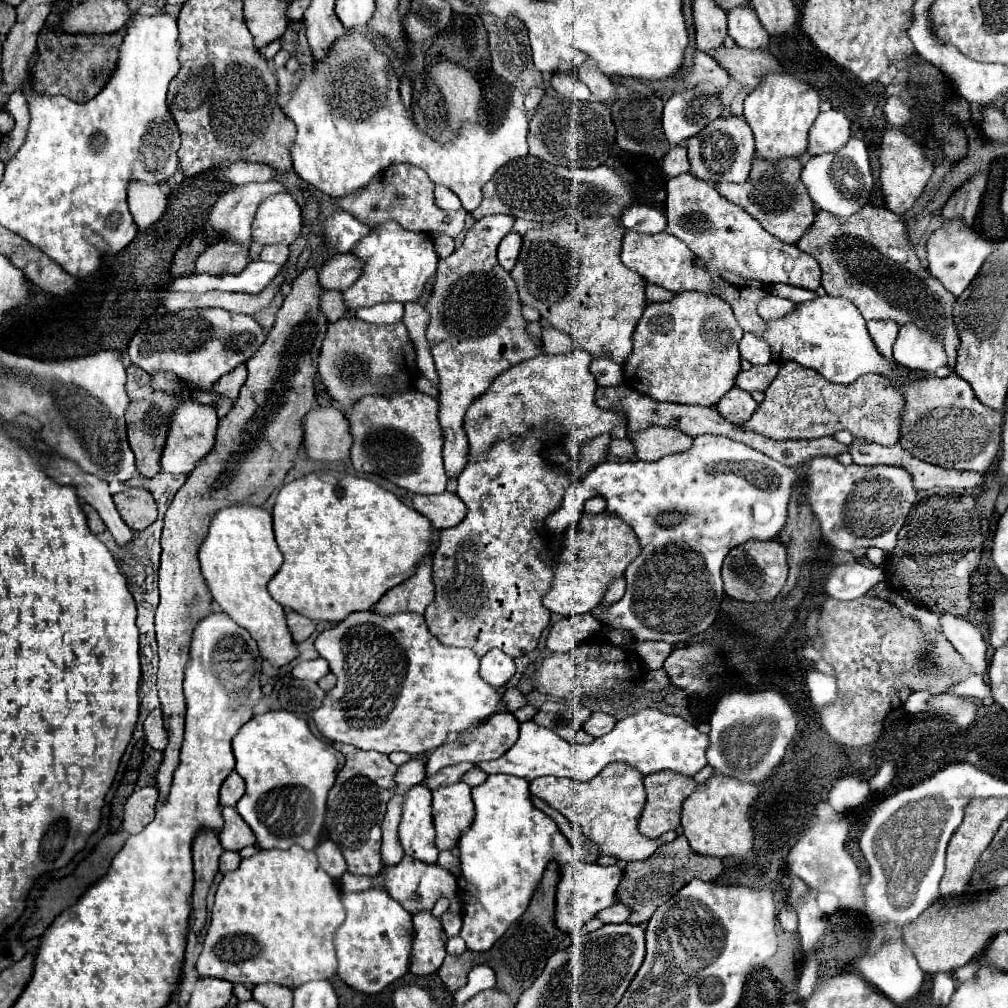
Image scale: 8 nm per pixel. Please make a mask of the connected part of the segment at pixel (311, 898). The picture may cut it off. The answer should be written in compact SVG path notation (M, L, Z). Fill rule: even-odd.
M299 845L289 847L287 851L257 851L253 857L243 859L239 869L225 873L217 887L211 909L211 925L203 941L203 951L197 959L199 975L227 979L229 983L257 985L271 981L289 989L295 989L313 979L329 979L337 971L333 933L345 919L339 897L341 891L335 887L335 881L321 869L315 851L307 851Z

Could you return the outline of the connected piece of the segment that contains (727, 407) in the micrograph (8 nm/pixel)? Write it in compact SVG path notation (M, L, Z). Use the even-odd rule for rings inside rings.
M737 387L727 391L727 395L723 395L723 399L715 405L719 415L723 415L727 421L735 425L743 425L747 419L751 419L757 407L759 403L747 391L741 391Z

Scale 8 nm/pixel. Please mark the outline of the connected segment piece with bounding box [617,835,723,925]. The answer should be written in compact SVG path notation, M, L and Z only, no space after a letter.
M679 835L675 841L659 845L655 855L651 855L651 859L627 863L627 867L623 871L623 879L617 887L617 901L631 907L631 919L627 919L627 923L641 925L641 923L649 921L649 917L655 913L655 909L659 905L663 905L665 901L669 901L693 877L701 879L701 881L713 881L721 871L723 871L723 863L719 859L695 853L689 847L687 839L683 835Z

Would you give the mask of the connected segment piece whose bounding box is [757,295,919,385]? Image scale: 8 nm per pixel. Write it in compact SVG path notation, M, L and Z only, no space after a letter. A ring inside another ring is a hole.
M817 297L813 301L799 303L791 315L783 319L767 321L767 331L757 335L771 347L771 361L795 361L803 367L819 371L831 383L849 385L857 377L865 373L879 375L899 375L899 379L919 379L919 371L909 371L899 365L893 365L891 359L883 359L879 355L875 343L871 343L871 335L867 335L865 319L851 305L849 299L843 297Z

